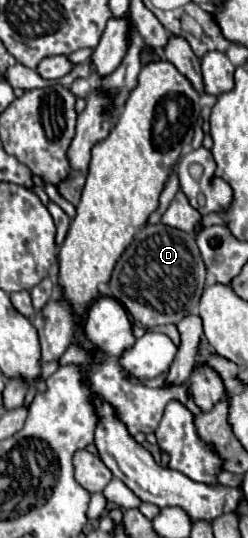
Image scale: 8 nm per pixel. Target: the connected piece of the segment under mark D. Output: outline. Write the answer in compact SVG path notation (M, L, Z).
M146 224L136 234L114 266L110 278L112 296L146 328L160 324L176 324L184 316L198 310L206 286L206 268L202 264L192 234L164 226Z

